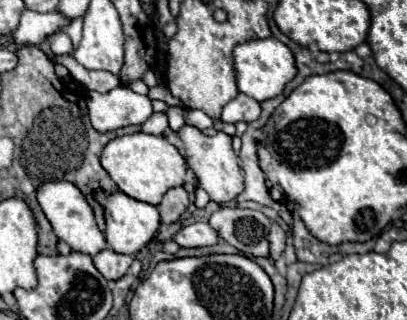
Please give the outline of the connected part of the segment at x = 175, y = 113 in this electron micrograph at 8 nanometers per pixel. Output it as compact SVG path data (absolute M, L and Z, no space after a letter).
M168 106L166 116L168 116L170 128L172 128L174 132L176 132L180 126L184 126L184 108L180 108L180 106Z

